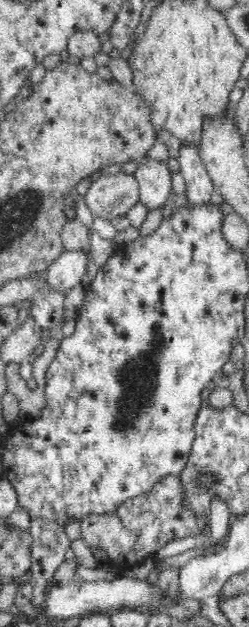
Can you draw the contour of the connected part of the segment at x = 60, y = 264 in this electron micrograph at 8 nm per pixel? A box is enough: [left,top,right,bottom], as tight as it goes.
[44,249,91,295]

